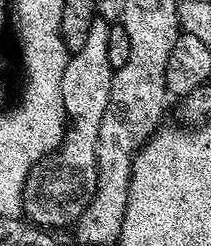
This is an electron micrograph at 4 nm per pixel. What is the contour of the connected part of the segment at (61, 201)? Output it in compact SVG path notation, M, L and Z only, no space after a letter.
M98 20L93 22L91 24L91 33L87 35L87 41L83 43L83 48L79 48L70 53L67 64L63 68L63 108L65 109L66 119L68 119L68 129L66 129L65 138L52 154L47 154L45 157L40 158L38 162L30 168L29 175L25 181L25 188L23 191L24 213L27 215L28 221L42 228L54 228L53 226L72 227L79 220L79 216L83 216L87 204L91 204L91 196L95 196L95 188L97 187L97 137L99 136L99 124L103 120L103 112L107 112L107 100L111 96L111 84L113 83L113 69L107 60L107 36L109 35L109 27L110 23L108 21L104 22L104 20Z

